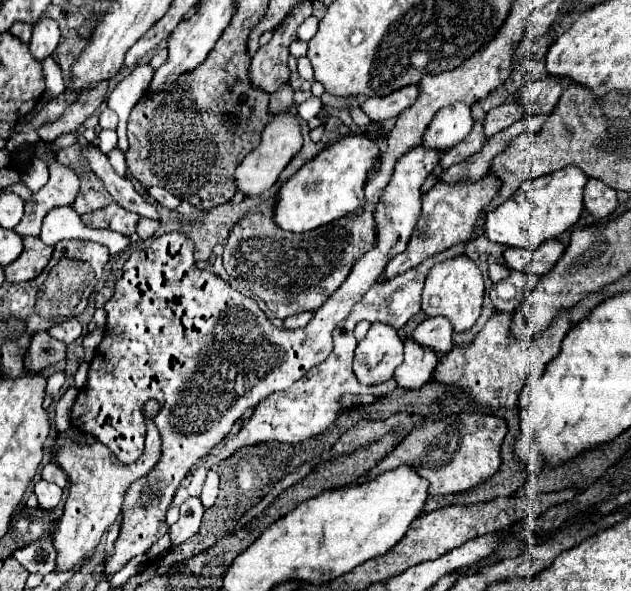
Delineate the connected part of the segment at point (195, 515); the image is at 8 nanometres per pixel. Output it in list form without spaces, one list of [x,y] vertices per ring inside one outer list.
[[[188,497],[180,505],[180,519],[170,527],[172,545],[186,543],[190,537],[194,537],[198,533],[198,529],[200,529],[202,515],[204,515],[204,507],[202,507],[200,499]]]

